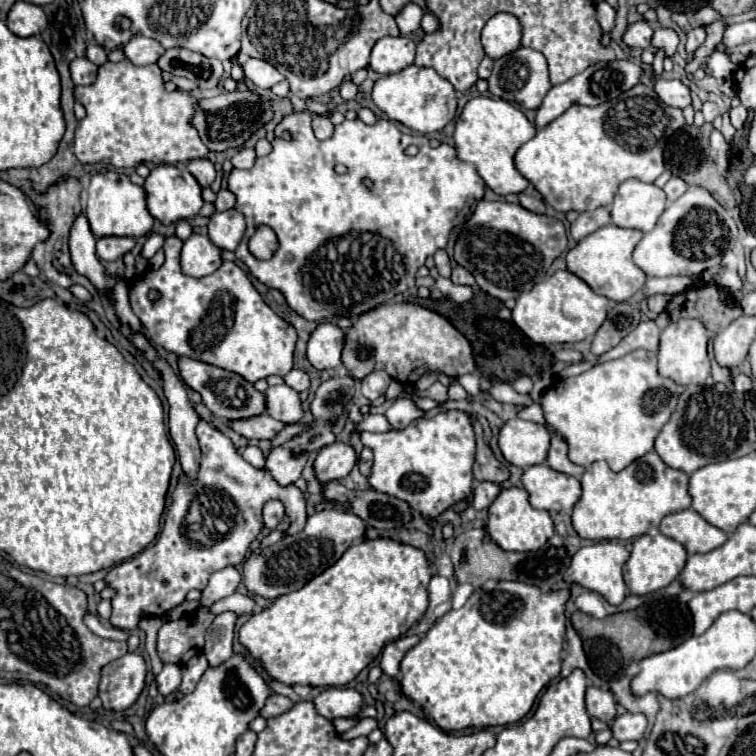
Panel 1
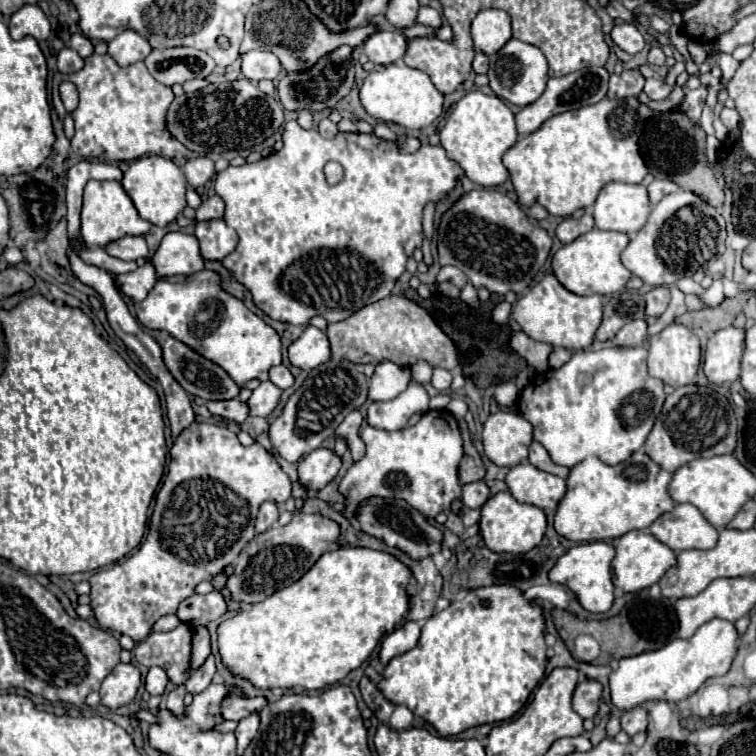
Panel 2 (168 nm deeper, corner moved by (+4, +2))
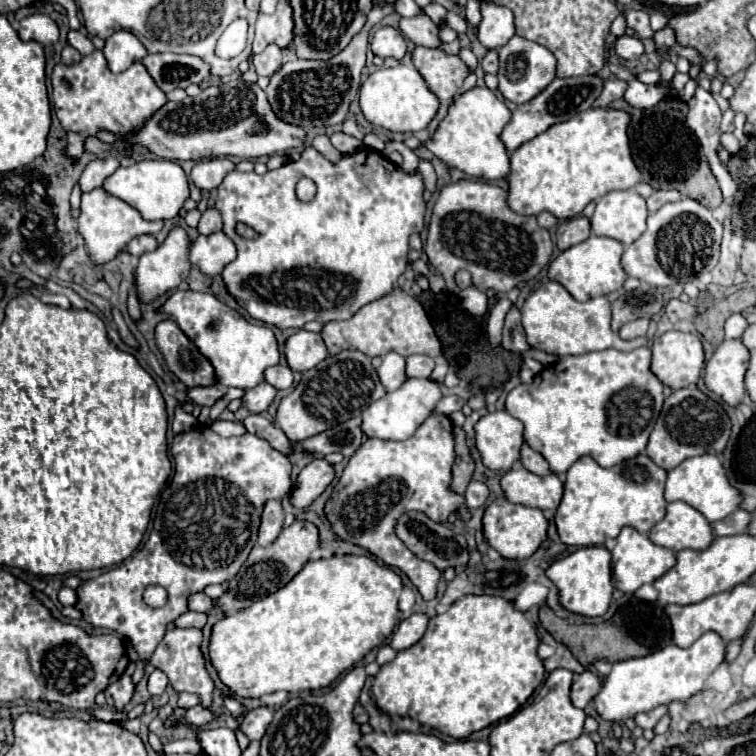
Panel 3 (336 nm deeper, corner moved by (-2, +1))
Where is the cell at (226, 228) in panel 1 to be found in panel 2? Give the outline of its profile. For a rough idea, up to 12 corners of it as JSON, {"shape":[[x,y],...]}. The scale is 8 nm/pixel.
{"shape":[[223,219],[197,223],[205,261],[221,261],[237,245]]}

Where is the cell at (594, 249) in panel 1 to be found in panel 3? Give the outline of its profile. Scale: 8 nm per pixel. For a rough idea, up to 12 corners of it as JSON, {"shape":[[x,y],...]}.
{"shape":[[591,234],[551,262],[579,302],[621,290],[621,242]]}

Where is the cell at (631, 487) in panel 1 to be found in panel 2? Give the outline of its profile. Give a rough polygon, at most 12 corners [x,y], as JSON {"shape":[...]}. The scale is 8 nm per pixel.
{"shape":[[641,451],[569,471],[555,531],[585,543],[647,529],[675,507]]}

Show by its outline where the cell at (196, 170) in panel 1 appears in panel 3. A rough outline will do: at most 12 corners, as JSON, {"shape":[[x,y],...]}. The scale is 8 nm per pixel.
{"shape":[[207,158],[193,166],[199,190],[213,190],[235,168],[229,158]]}

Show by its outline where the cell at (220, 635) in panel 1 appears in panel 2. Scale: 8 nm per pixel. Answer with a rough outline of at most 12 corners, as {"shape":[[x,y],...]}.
{"shape":[[213,655],[189,677],[185,691],[201,693],[215,675]]}

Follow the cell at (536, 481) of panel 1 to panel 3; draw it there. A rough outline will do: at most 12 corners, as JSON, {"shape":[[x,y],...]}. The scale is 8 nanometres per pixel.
{"shape":[[523,466],[503,476],[511,502],[553,513],[563,496],[559,476]]}

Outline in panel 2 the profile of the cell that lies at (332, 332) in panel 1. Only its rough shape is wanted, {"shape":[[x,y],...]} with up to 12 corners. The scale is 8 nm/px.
{"shape":[[305,327],[287,357],[299,369],[329,361],[325,331]]}

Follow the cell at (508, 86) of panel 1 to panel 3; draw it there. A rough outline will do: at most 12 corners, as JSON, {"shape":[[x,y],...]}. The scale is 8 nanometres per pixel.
{"shape":[[513,36],[499,48],[499,92],[529,102],[555,80],[555,56]]}

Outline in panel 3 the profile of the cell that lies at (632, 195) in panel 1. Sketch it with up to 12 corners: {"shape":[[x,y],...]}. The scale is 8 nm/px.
{"shape":[[613,190],[597,200],[591,230],[625,246],[647,226],[645,198]]}

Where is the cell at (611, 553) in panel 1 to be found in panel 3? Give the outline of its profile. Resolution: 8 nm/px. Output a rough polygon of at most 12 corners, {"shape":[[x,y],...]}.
{"shape":[[579,548],[547,568],[561,604],[603,616],[611,604],[611,552]]}

